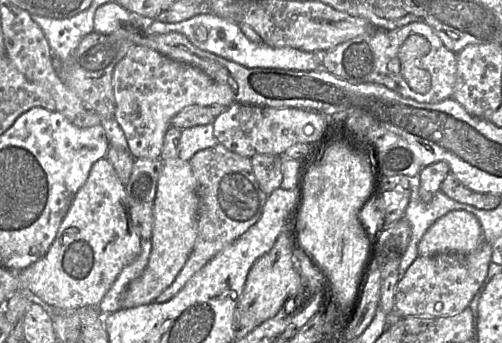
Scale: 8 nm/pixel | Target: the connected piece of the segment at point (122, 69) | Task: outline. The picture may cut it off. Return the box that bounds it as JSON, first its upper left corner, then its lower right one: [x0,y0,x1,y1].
[113,45,234,158]

